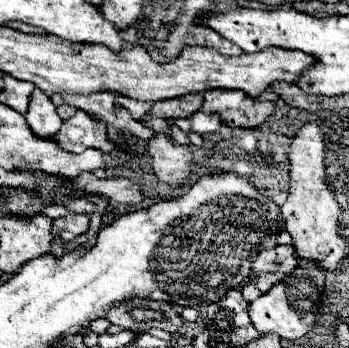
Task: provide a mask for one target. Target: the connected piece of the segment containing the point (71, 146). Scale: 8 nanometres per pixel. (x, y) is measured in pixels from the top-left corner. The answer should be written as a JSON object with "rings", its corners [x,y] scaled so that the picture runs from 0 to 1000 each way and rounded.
{"rings":[[[235,313],[178,353],[178,371],[160,382],[160,405],[201,440],[235,440],[252,422],[275,422],[304,440],[327,428],[327,411],[309,399],[304,359],[292,359],[258,325],[235,325]]]}

